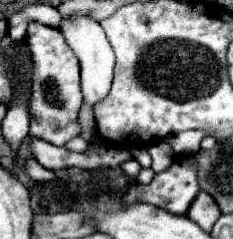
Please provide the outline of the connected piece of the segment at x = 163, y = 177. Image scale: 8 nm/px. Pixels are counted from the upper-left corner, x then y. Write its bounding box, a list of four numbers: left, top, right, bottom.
[125,157,199,215]

